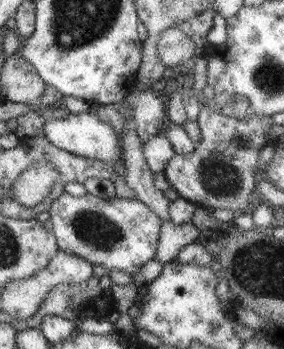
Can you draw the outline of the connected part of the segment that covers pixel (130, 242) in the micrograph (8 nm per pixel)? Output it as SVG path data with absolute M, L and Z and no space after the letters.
M65 191L53 202L48 214L59 251L85 259L93 266L103 266L107 272L121 270L133 276L137 268L156 258L164 220L141 200L105 200L91 193L72 196Z

